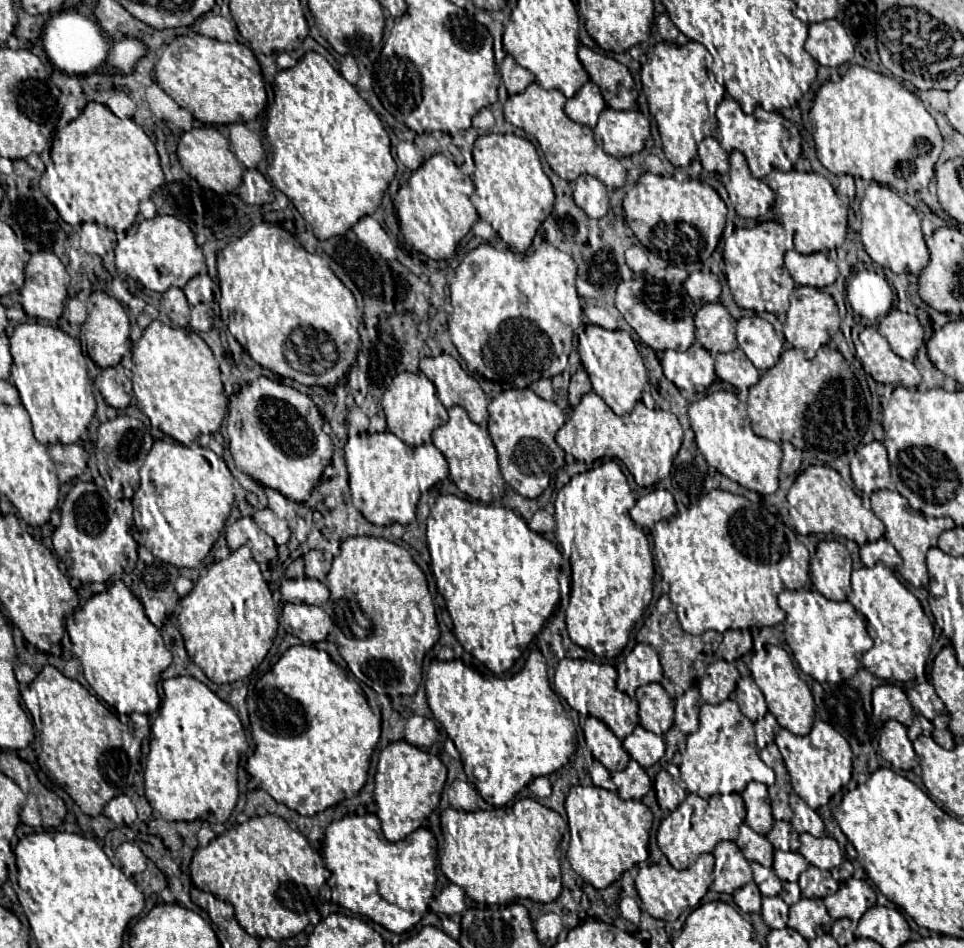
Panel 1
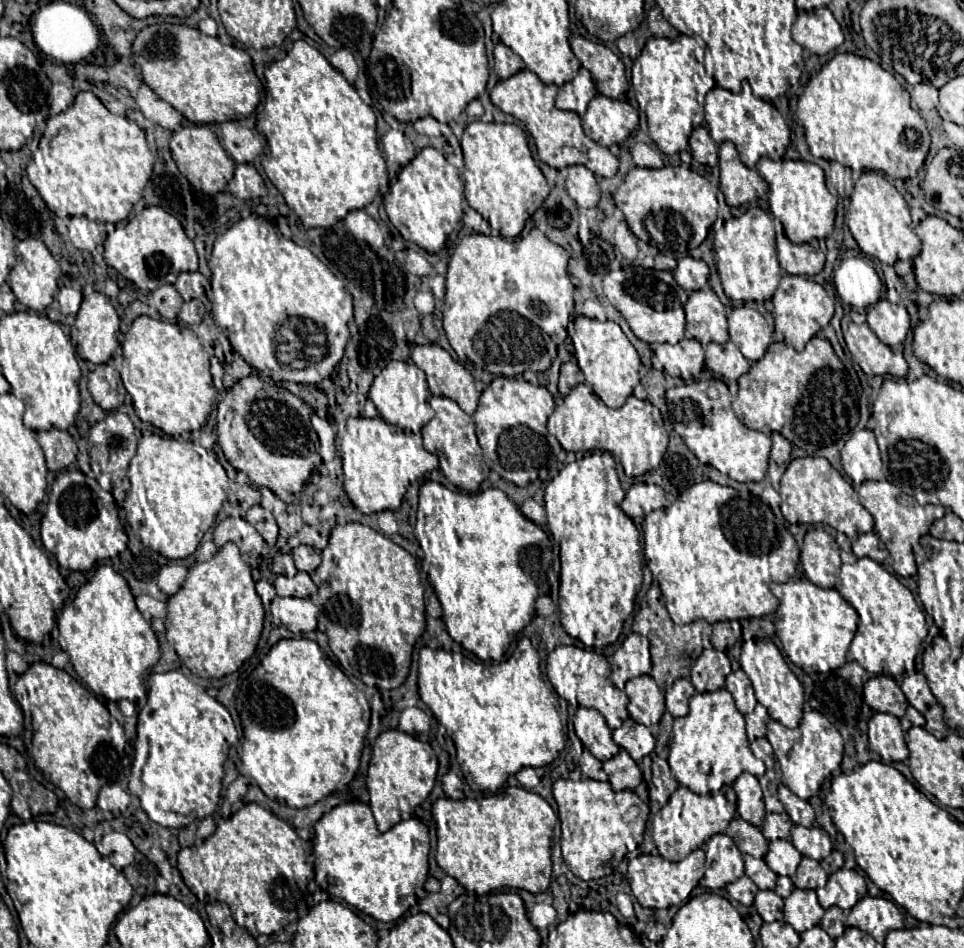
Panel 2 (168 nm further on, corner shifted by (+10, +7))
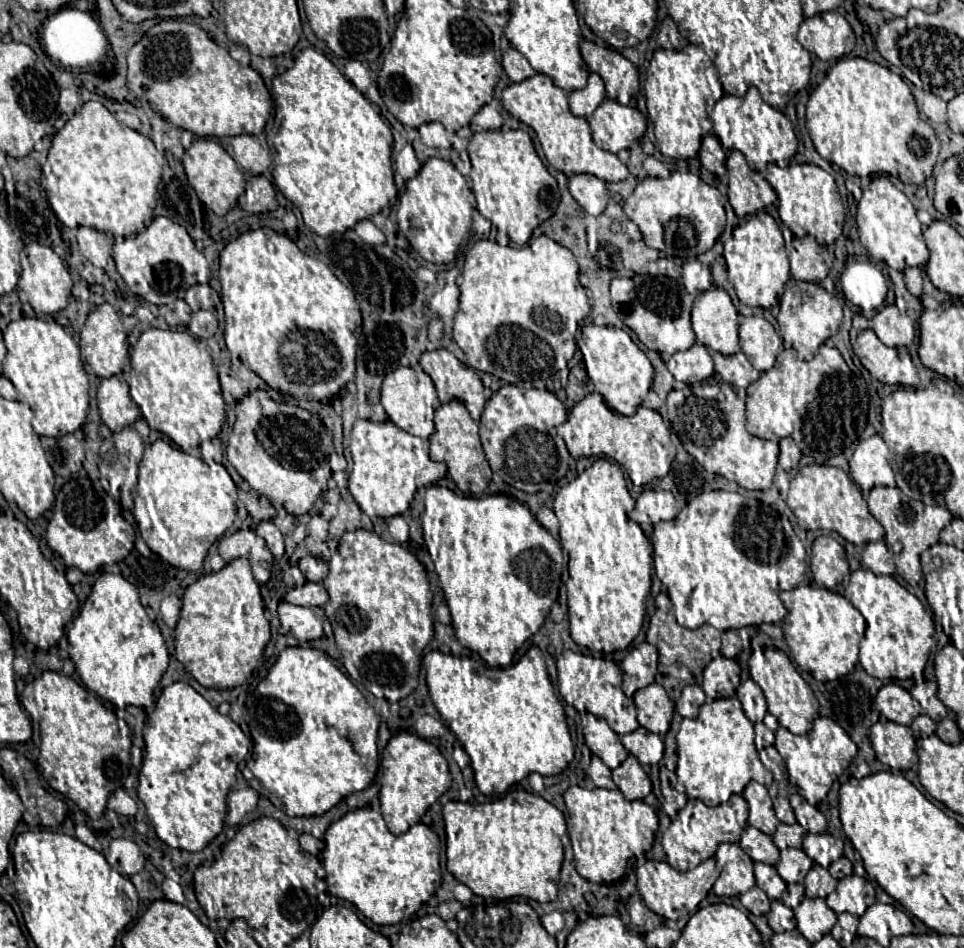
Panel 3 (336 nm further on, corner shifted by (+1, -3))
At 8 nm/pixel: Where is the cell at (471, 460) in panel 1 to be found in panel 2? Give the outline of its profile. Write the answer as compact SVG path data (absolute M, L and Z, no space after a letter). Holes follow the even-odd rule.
M430 398L430 406L434 410L434 418L422 428L424 448L438 456L440 470L444 476L460 490L476 492L484 478L488 478L490 468L486 466L482 458L482 448L478 446L476 434L474 434L474 422L472 418L452 400L452 398Z

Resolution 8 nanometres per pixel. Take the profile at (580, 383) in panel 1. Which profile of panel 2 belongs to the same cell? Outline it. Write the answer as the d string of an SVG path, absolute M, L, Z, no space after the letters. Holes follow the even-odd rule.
M564 362L560 366L560 380L558 380L558 390L562 396L566 396L574 386L584 382L584 374L580 372L576 362Z

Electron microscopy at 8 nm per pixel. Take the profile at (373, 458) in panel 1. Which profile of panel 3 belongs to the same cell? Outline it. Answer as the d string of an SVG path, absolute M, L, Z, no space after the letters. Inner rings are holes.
M357 420L353 424L351 444L353 470L349 474L349 490L367 516L389 518L407 512L419 486L428 486L441 480L447 474L443 462L433 462L429 458L429 441L413 436L393 422L371 422Z

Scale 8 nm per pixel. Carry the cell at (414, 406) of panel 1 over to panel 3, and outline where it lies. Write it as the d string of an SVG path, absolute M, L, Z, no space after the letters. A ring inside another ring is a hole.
M419 364L415 367L397 368L389 374L381 388L381 404L389 416L389 420L399 426L401 430L415 434L419 438L429 438L435 432L434 412L439 406L439 398L433 380L423 372Z

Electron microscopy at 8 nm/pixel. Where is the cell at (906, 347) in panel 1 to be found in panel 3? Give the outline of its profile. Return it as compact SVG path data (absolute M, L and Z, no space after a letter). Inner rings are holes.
M885 306L875 314L873 332L891 348L905 348L915 338L913 320L905 312L899 312L897 306Z

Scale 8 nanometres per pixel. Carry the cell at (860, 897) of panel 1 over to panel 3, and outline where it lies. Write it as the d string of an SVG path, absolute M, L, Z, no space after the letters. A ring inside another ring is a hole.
M851 874L839 880L837 888L833 890L833 894L829 894L829 898L825 898L825 902L835 914L849 912L859 918L877 900L875 900L873 884L867 878L859 878Z

